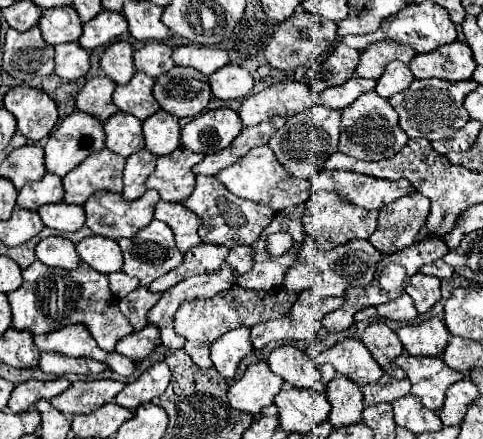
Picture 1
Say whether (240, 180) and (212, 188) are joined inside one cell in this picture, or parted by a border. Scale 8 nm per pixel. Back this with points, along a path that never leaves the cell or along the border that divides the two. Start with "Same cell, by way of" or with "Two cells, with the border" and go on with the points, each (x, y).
Two cells, with the border (216, 176), (216, 179), (219, 179), (224, 184), (224, 187), (229, 189), (234, 195), (242, 199), (249, 199), (256, 203), (268, 205), (275, 212)

